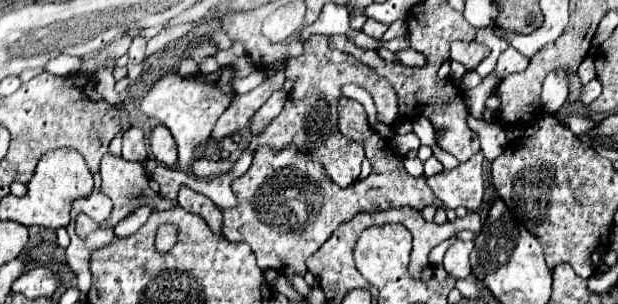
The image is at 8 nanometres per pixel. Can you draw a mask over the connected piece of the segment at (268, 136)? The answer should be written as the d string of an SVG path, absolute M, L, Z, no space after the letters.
M311 36L305 42L305 52L297 60L289 60L285 66L287 78L295 78L295 86L287 96L283 112L265 128L261 136L253 136L249 148L257 150L259 146L267 144L271 148L283 148L285 144L295 144L297 148L305 148L305 152L313 154L327 170L331 180L339 186L353 184L361 174L361 162L363 162L363 146L345 140L341 132L337 130L337 102L341 98L341 84L343 82L355 82L357 86L365 88L377 106L377 118L393 126L399 118L397 112L397 96L393 86L375 74L369 66L361 64L349 54L343 54L339 50L329 48L327 36Z

